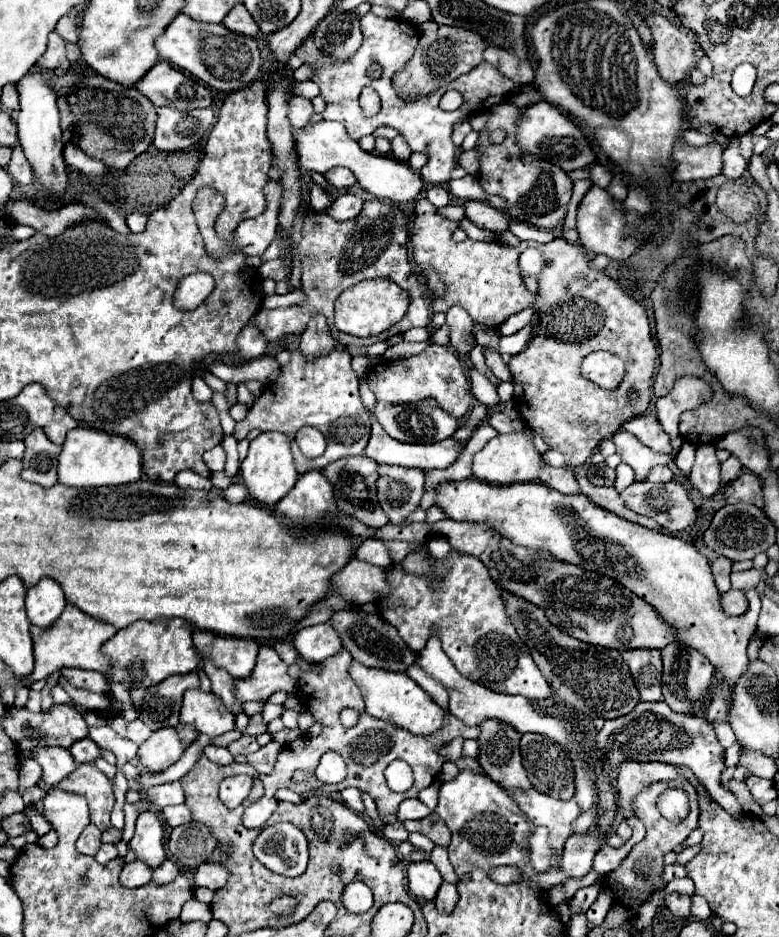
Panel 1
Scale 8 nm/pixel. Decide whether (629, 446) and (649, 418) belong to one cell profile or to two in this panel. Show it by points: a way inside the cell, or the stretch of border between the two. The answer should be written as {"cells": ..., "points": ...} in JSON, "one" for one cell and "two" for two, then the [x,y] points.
{"cells":"two","points":[[622,430],[626,434],[630,434],[630,436],[635,436],[643,445],[657,453],[673,454]]}

